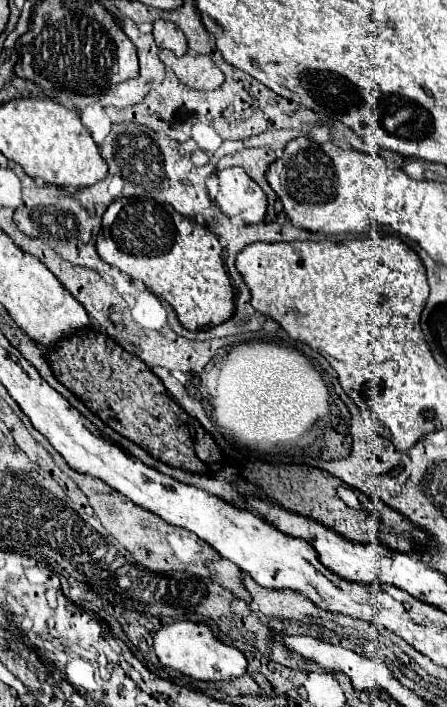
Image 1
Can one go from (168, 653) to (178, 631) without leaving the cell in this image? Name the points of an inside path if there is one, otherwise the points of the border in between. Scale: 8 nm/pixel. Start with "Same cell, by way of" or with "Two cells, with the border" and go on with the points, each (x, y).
Same cell, by way of (175, 642)

